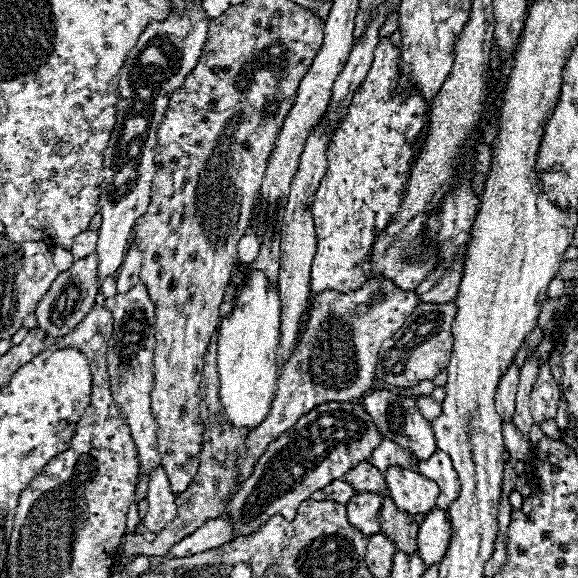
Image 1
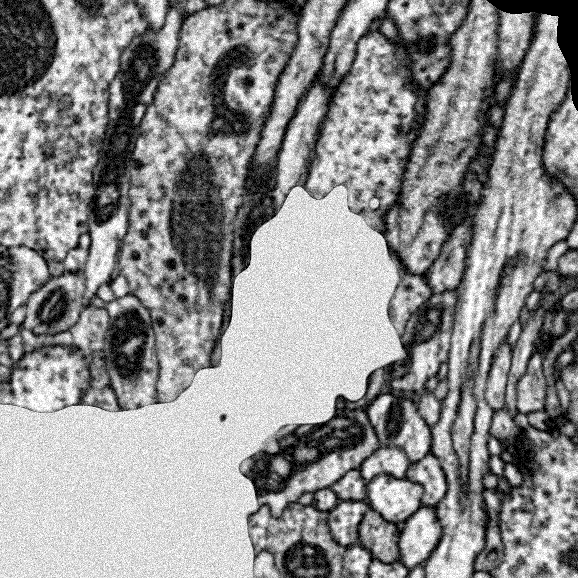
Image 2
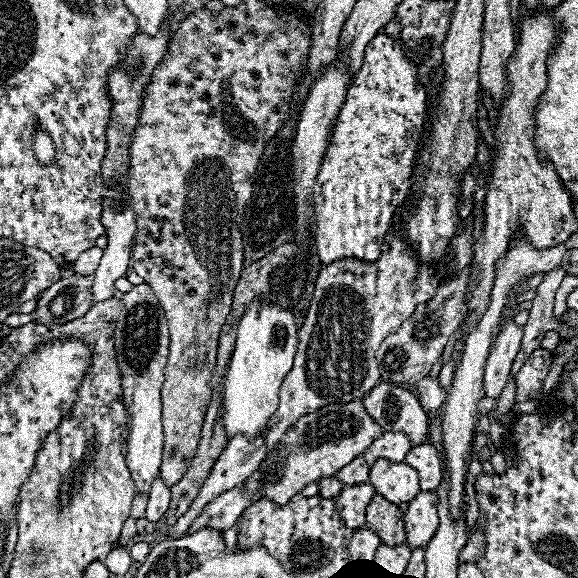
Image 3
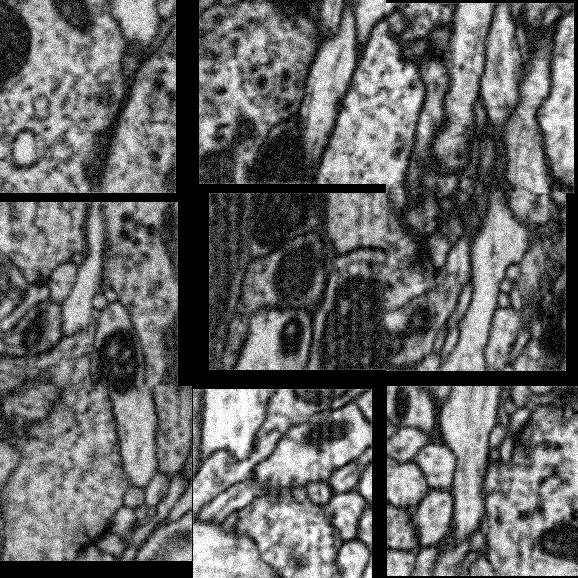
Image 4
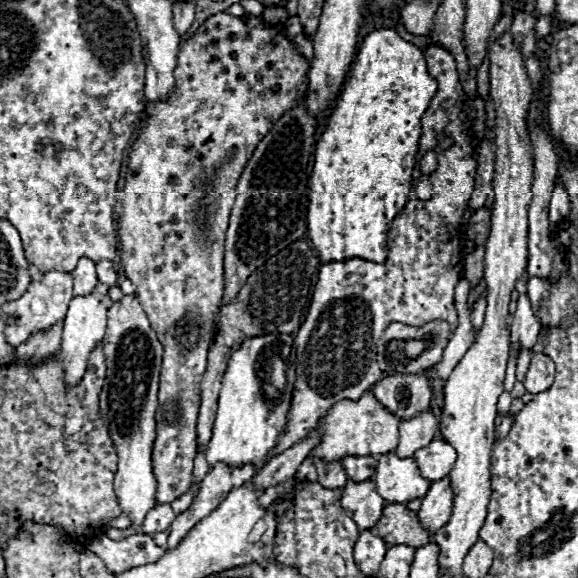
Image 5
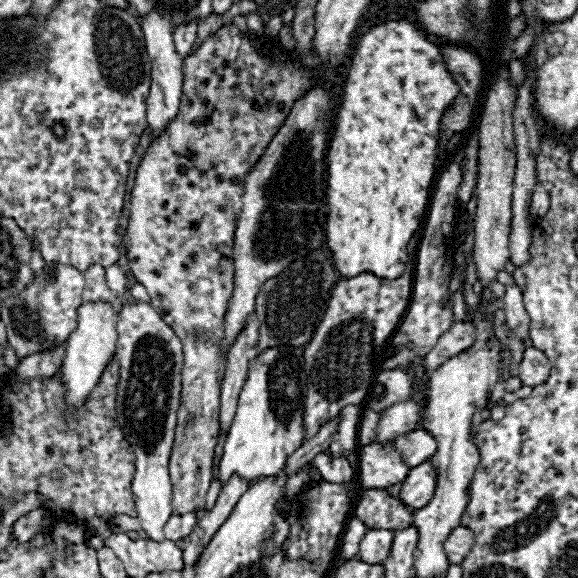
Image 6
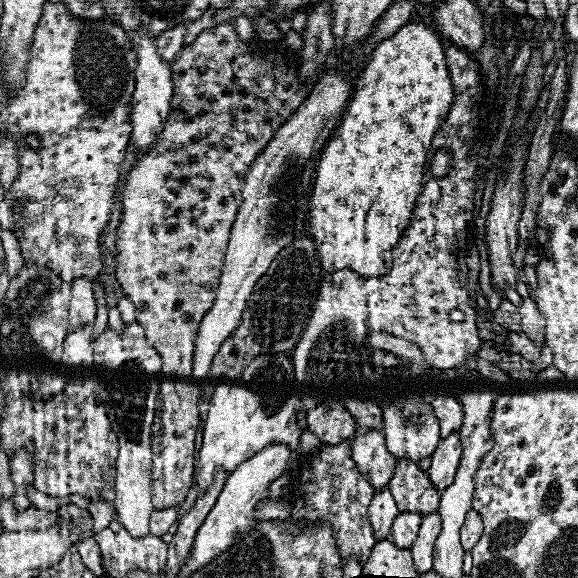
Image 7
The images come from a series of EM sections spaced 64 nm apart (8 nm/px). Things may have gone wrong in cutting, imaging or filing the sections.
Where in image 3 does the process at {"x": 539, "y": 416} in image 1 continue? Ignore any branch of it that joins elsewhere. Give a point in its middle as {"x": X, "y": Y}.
{"x": 529, "y": 380}

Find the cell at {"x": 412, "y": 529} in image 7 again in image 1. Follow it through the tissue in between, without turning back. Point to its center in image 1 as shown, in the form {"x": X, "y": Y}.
{"x": 407, "y": 568}

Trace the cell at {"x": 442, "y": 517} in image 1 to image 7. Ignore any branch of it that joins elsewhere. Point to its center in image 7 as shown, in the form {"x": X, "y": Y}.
{"x": 445, "y": 462}

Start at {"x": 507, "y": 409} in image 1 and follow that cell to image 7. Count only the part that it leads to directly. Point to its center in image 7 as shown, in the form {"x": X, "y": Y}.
{"x": 532, "y": 318}

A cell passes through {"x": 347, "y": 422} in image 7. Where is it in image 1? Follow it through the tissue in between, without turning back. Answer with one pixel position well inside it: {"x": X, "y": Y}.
{"x": 340, "y": 490}

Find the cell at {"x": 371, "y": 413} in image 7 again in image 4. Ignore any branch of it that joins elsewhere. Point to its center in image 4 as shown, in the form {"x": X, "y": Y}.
{"x": 345, "y": 479}

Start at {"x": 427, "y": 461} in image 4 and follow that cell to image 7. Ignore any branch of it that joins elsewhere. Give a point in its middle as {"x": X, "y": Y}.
{"x": 450, "y": 414}

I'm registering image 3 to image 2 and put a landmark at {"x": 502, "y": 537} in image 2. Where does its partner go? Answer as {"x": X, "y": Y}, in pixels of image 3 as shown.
{"x": 488, "y": 531}

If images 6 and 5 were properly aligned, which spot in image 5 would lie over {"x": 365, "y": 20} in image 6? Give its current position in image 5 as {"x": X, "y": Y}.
{"x": 366, "y": 26}

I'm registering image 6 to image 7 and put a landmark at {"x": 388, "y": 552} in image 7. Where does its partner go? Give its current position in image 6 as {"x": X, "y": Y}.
{"x": 358, "y": 566}

